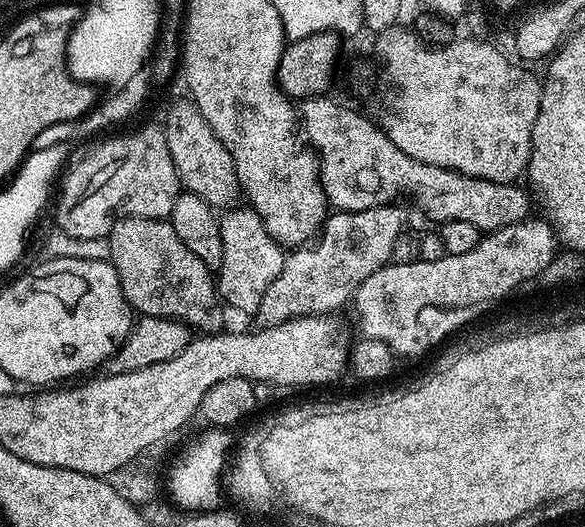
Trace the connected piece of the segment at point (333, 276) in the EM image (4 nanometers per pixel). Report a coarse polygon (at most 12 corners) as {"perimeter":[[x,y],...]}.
{"perimeter":[[403,204],[329,212],[285,256],[261,326],[330,315],[389,264]]}

